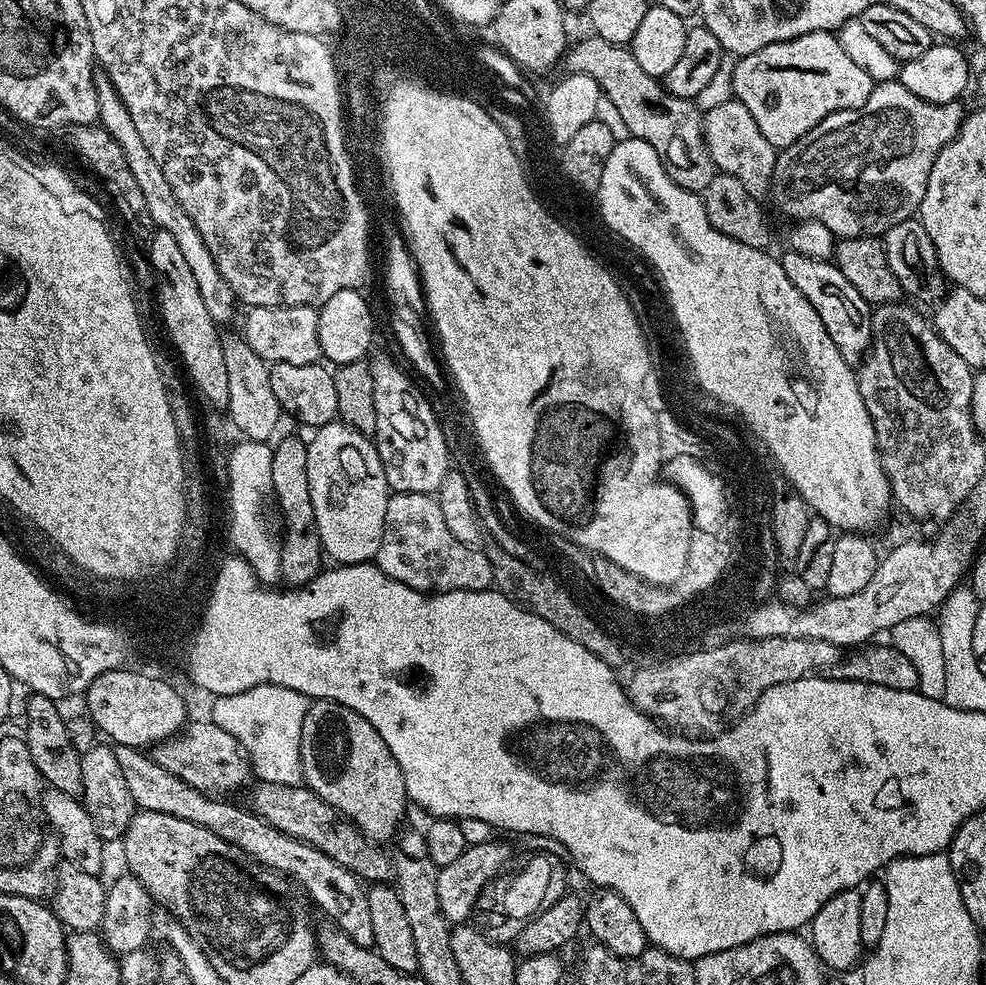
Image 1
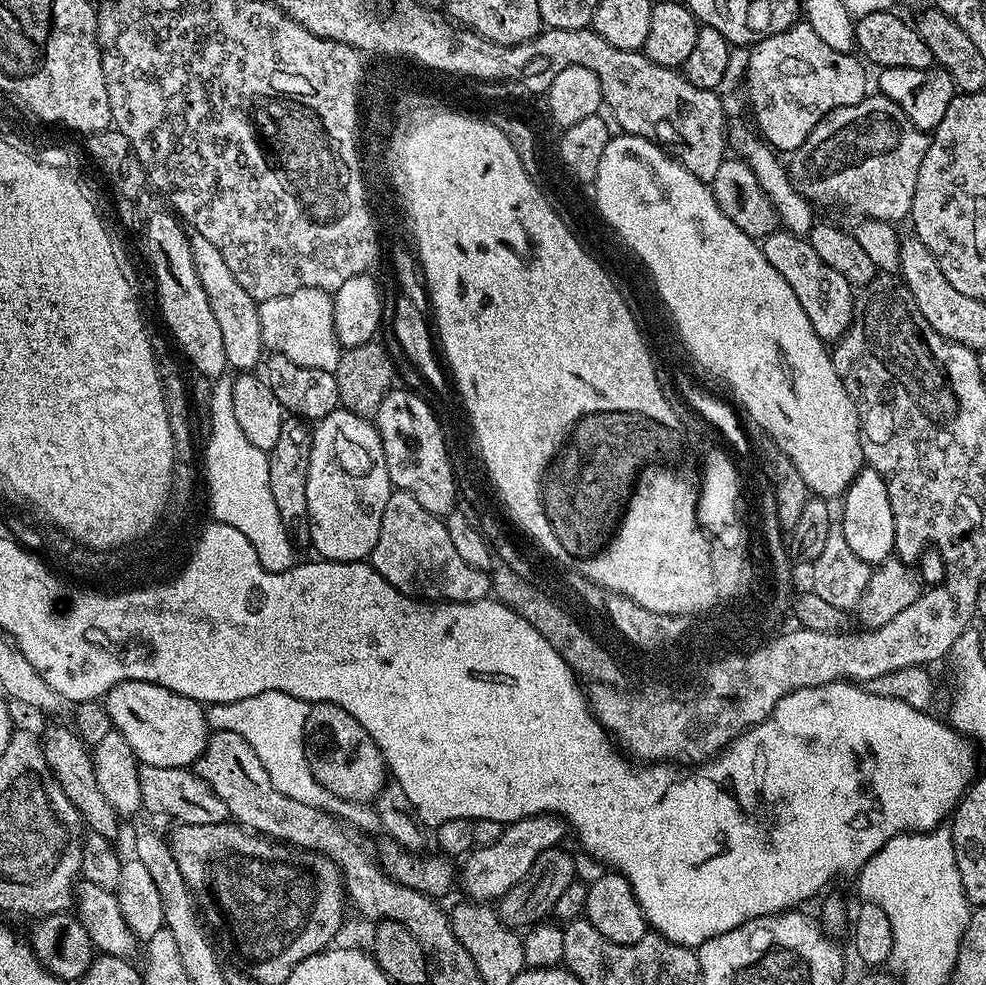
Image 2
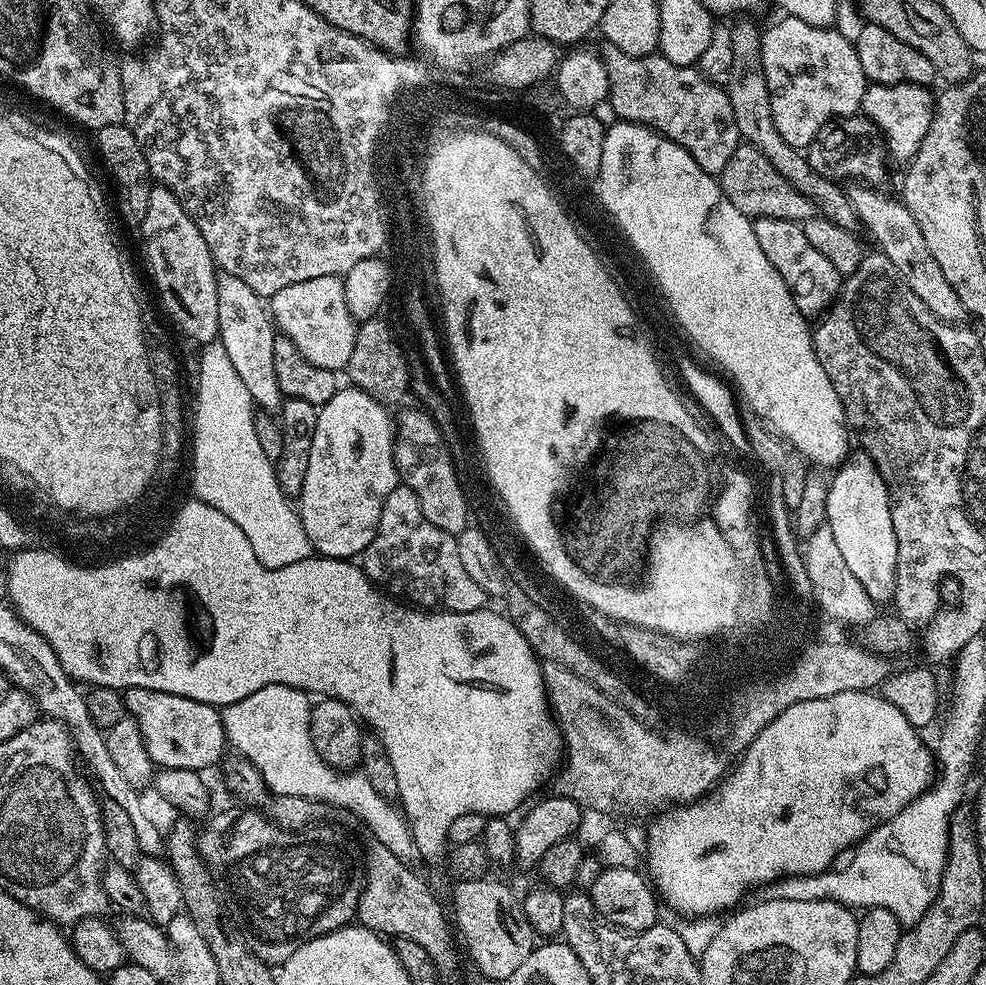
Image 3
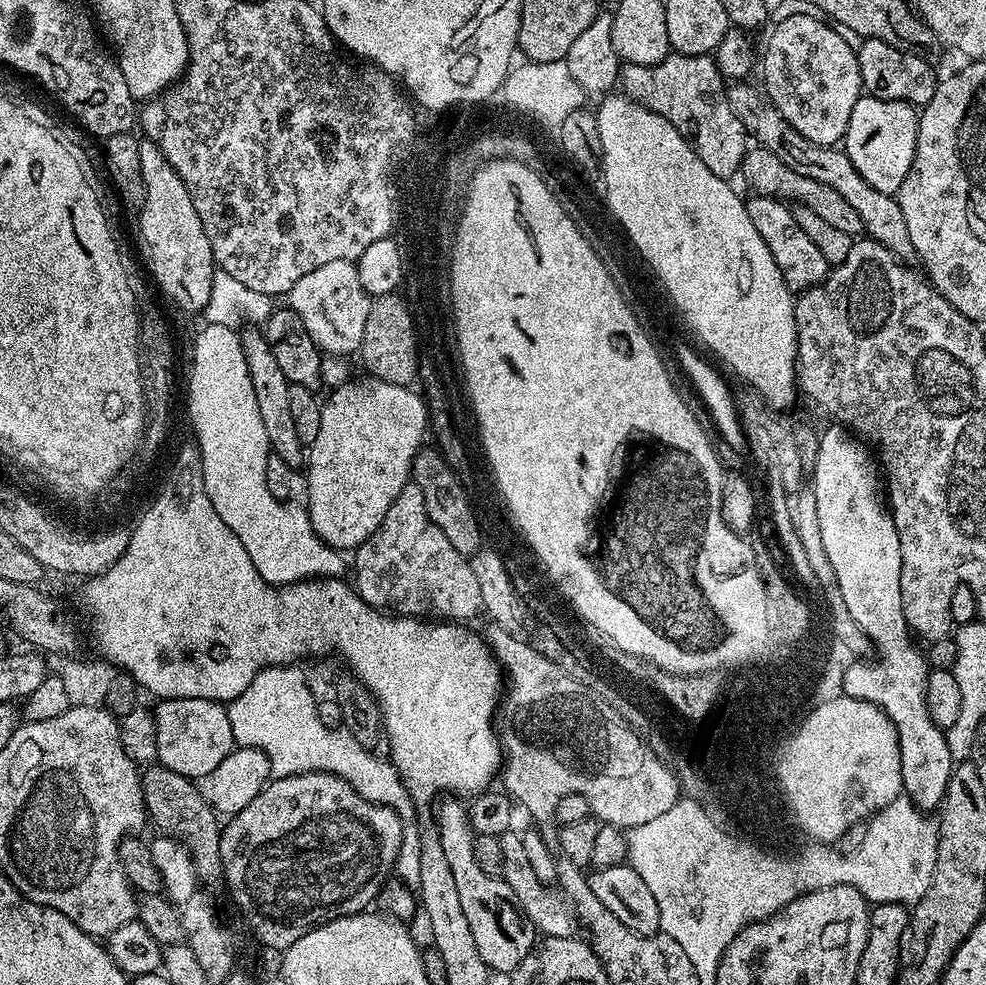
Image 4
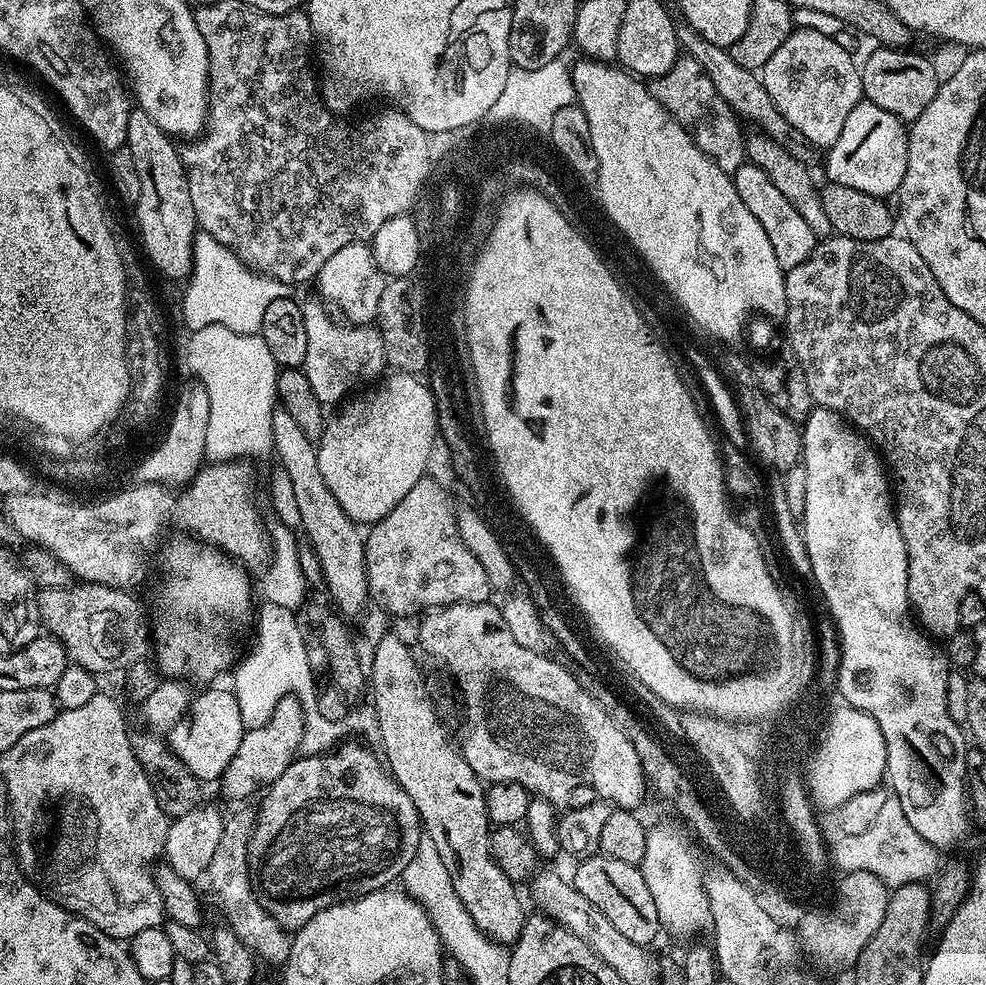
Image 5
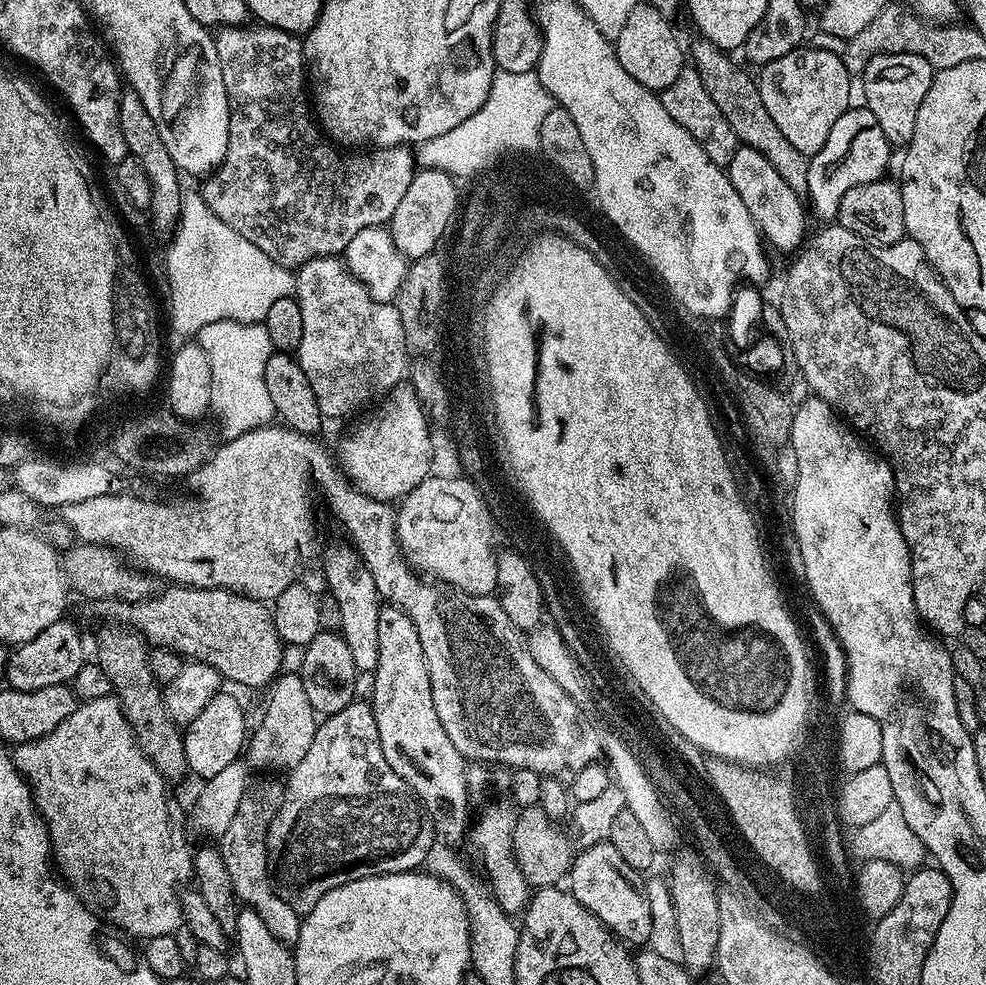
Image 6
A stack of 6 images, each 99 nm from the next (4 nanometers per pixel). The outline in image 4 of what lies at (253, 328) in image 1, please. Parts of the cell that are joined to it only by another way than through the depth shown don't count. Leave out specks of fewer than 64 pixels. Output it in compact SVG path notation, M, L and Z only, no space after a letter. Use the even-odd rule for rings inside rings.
M350 260L326 262L318 270L310 270L306 278L298 278L286 293L286 304L302 318L306 334L315 342L321 353L348 358L359 353L362 334L366 334L366 314L370 314L373 297L369 296L359 281L355 263Z

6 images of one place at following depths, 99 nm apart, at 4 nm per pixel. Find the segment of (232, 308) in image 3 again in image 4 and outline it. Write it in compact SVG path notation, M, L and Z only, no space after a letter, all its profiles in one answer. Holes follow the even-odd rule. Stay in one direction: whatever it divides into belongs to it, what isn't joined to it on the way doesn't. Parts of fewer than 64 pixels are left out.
M263 331L244 332L240 337L240 345L246 354L250 383L254 386L254 399L258 402L258 414L266 430L269 449L271 453L288 463L293 470L299 469L299 464L301 467L305 463L306 452L298 438L298 430L294 427L294 418L290 415L290 384L286 374L282 374L274 354L270 354Z

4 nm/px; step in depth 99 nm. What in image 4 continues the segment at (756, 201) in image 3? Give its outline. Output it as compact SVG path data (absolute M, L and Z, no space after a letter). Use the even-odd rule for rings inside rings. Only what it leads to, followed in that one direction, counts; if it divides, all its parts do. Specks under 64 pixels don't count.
M759 146L749 147L744 154L744 160L740 163L739 175L744 176L746 183L752 187L751 191L757 196L773 196L776 200L785 202L798 202L814 214L819 214L828 224L833 225L837 230L846 230L853 238L859 237L864 232L862 218L858 218L857 211L850 203L838 194L831 186L826 186L823 182L817 182L815 178L806 178L806 174L798 174L798 170L790 170L778 154Z

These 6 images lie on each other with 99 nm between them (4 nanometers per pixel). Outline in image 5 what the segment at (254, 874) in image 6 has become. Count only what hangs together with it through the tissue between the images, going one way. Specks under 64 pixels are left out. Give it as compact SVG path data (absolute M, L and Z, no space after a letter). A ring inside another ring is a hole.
M240 806L233 816L229 815L224 822L222 838L218 838L218 847L214 849L214 858L206 873L208 896L212 904L226 918L228 925L238 934L238 938L257 957L269 960L276 966L283 966L290 958L292 936L289 929L283 928L256 899L256 889L252 887L252 877L248 875L248 843L250 834L256 825L256 808Z

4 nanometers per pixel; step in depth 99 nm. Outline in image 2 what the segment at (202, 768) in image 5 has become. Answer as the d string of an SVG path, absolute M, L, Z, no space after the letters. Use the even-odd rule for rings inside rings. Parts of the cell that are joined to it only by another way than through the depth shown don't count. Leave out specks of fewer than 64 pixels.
M127 680L116 684L103 697L102 705L112 719L112 727L120 732L140 764L186 768L195 765L206 750L210 729L205 705L186 698L166 686L145 680Z

